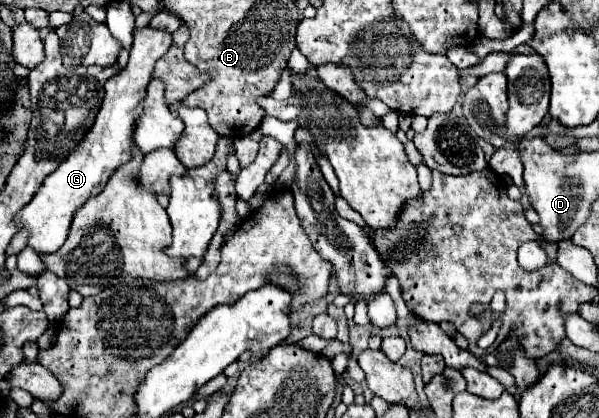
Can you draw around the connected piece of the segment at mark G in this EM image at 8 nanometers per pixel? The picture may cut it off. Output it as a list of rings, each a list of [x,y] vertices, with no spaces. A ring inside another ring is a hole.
[[[149,25],[133,31],[133,47],[131,47],[129,63],[127,63],[127,67],[119,75],[115,75],[113,79],[109,79],[105,83],[105,97],[103,97],[101,109],[99,109],[99,113],[97,113],[89,133],[85,133],[85,141],[81,141],[81,145],[75,145],[69,151],[71,155],[65,157],[65,161],[41,183],[41,189],[37,189],[33,199],[17,213],[17,221],[23,223],[23,229],[27,229],[31,233],[29,247],[33,247],[39,255],[53,253],[53,251],[57,251],[65,243],[73,213],[89,197],[95,197],[97,193],[103,191],[103,187],[107,185],[107,179],[113,175],[113,169],[117,169],[117,165],[125,165],[125,161],[129,161],[129,153],[133,153],[133,131],[135,131],[137,117],[141,115],[141,101],[145,99],[145,89],[147,89],[149,81],[151,81],[151,73],[153,73],[153,67],[155,67],[157,59],[165,55],[165,51],[169,49],[171,41],[173,39],[171,39],[169,31],[155,29],[155,27],[149,27]]]

